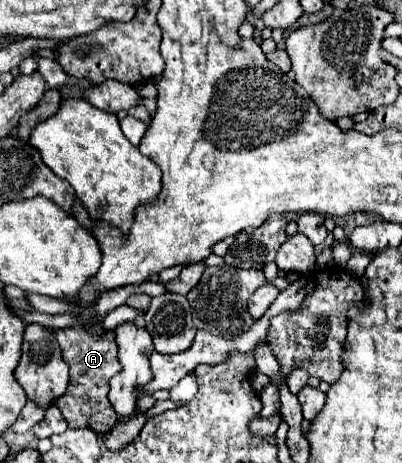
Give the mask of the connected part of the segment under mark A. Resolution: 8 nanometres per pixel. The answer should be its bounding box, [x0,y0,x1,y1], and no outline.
[55,328,121,434]

